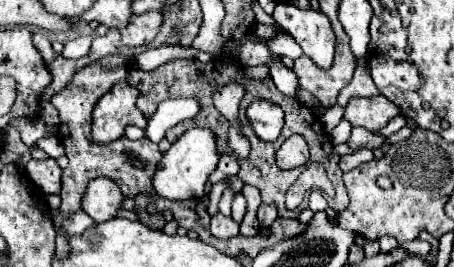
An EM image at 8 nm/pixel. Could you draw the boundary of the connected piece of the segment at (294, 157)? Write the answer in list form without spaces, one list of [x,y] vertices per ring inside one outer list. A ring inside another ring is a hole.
[[[292,134],[276,152],[276,164],[280,168],[296,168],[308,162],[308,144],[300,134]]]

